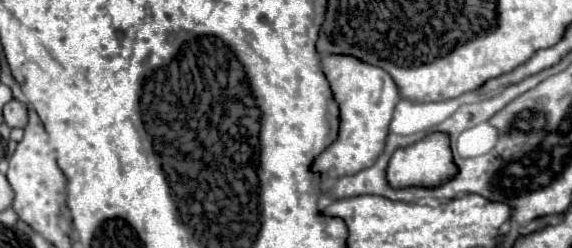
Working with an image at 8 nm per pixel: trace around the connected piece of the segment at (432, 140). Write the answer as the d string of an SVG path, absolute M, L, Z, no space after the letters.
M435 131L425 135L421 141L409 145L409 147L399 147L387 165L387 183L393 189L405 189L405 187L425 187L425 189L433 189L439 187L447 181L451 181L457 173L457 165L453 161L453 153L451 153L451 143L449 143L449 135Z

